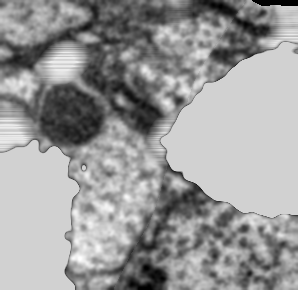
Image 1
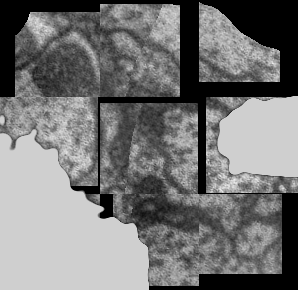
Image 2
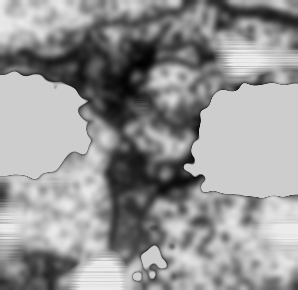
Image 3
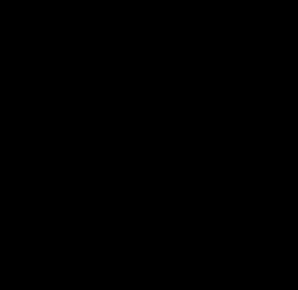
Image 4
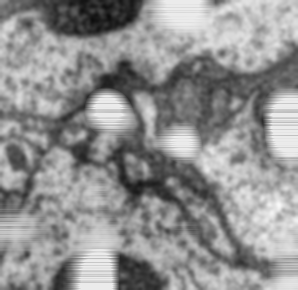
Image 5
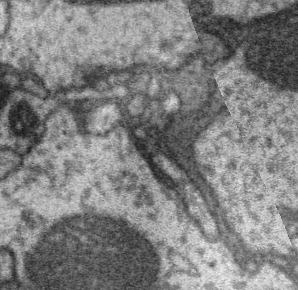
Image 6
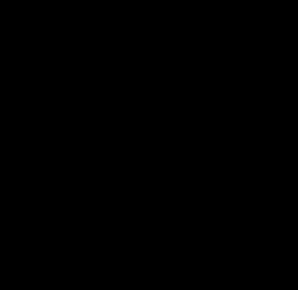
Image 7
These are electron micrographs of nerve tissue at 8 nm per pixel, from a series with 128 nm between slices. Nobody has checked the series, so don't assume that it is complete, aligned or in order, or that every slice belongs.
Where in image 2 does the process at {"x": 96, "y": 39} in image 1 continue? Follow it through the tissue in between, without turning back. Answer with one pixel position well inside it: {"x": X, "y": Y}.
{"x": 123, "y": 42}

